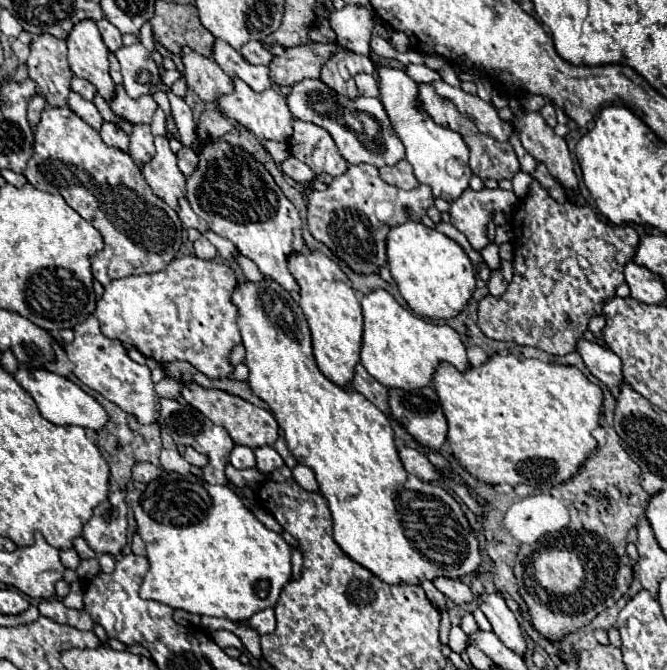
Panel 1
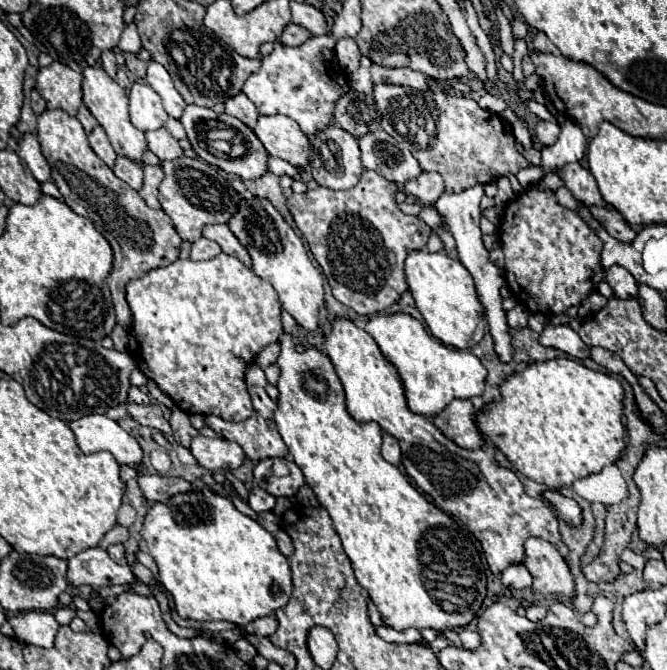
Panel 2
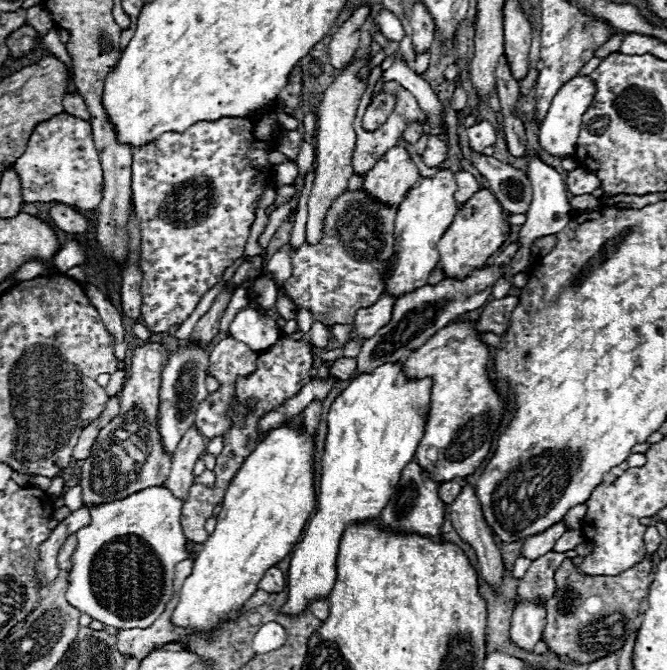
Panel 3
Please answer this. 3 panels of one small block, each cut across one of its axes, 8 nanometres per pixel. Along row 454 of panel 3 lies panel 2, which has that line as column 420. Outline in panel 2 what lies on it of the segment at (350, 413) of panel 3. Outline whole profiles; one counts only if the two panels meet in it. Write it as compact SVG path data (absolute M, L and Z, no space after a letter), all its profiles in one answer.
M376 314L366 322L364 330L378 342L384 358L398 370L406 404L414 414L430 418L442 412L454 398L482 396L486 380L486 368L482 366L482 362L472 352L442 344L438 338L426 332L422 322L418 322L410 314Z

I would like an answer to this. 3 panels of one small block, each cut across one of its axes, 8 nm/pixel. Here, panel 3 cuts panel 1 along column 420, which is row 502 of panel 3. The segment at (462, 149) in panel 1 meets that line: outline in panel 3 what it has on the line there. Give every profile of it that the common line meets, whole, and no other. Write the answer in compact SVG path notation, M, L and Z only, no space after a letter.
M150 486L150 488L144 488L140 492L134 492L122 500L116 500L116 502L108 502L108 504L100 504L100 506L94 506L90 508L90 516L92 516L92 522L90 526L86 528L80 528L76 532L76 538L78 538L78 548L72 556L72 570L70 570L70 588L66 592L66 600L78 608L80 612L92 616L94 620L100 620L104 626L112 626L112 628L148 628L166 608L166 602L172 598L172 582L174 582L174 566L178 562L182 562L184 558L188 558L186 550L184 550L184 534L182 534L182 526L180 526L180 516L182 516L182 500L176 498L168 488L164 486Z

